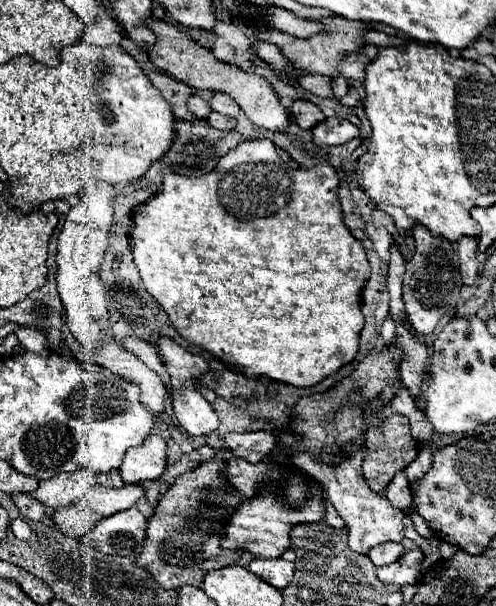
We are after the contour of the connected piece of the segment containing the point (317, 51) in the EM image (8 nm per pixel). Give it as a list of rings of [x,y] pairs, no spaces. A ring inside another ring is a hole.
[[[340,16],[324,20],[324,24],[326,24],[326,30],[318,36],[308,38],[308,40],[300,40],[296,36],[290,36],[286,32],[278,32],[278,30],[272,30],[268,36],[262,36],[260,40],[270,40],[270,42],[278,44],[280,48],[284,48],[284,54],[296,66],[294,74],[312,72],[312,74],[326,74],[326,76],[332,76],[332,78],[342,74],[350,82],[364,80],[364,68],[366,68],[368,60],[366,58],[354,58],[354,56],[344,60],[344,54],[354,54],[360,46],[364,46],[362,34],[368,26],[364,22],[354,22],[354,20],[346,20],[346,18],[340,18]]]

